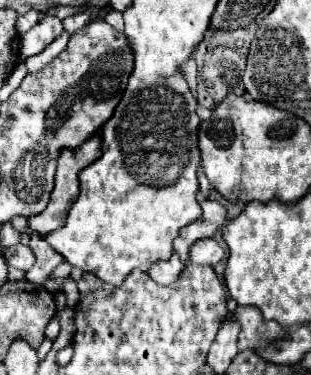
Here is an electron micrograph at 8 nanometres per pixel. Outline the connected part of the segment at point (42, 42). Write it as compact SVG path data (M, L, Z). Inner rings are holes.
M43 16L39 24L35 24L29 32L21 36L21 58L29 58L43 52L61 32L63 24L59 18Z

